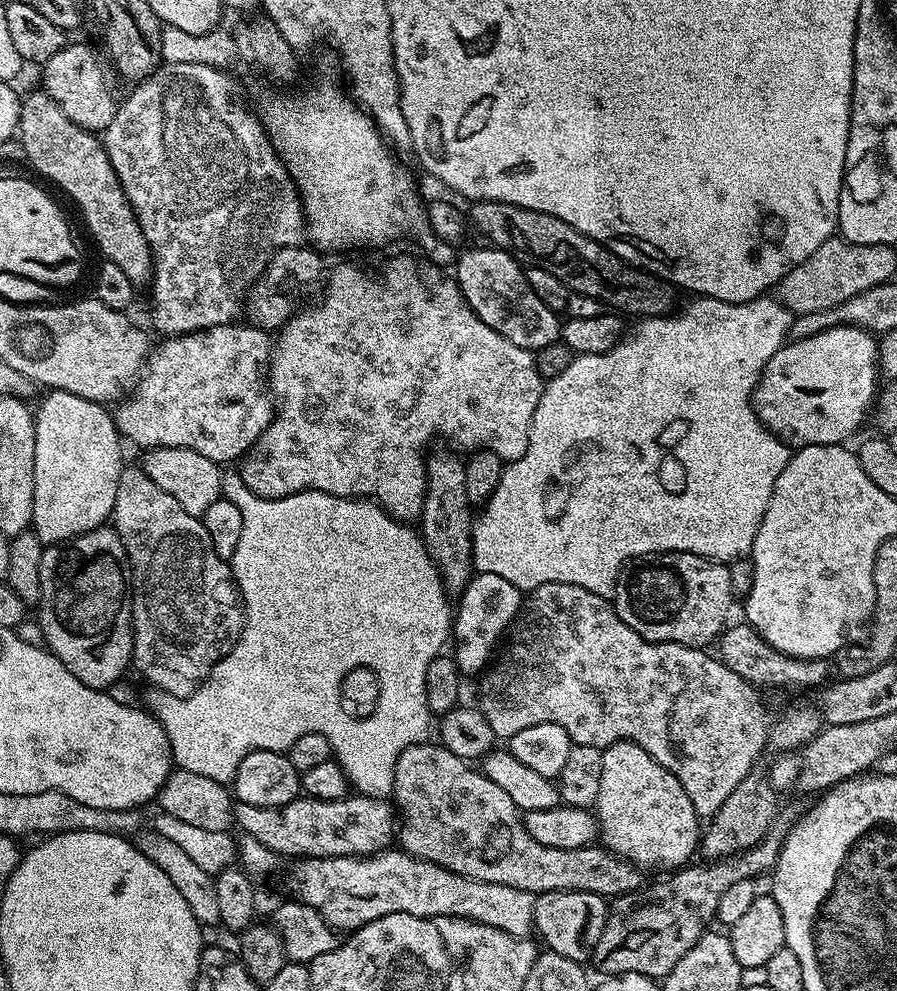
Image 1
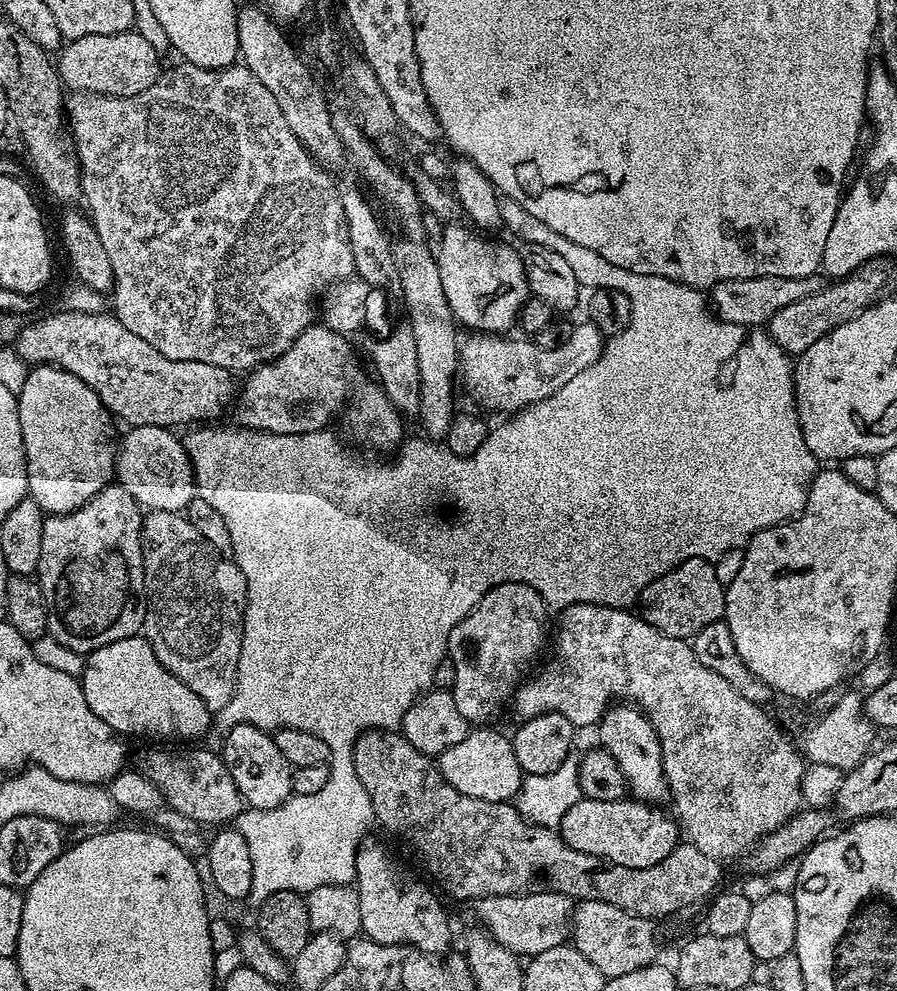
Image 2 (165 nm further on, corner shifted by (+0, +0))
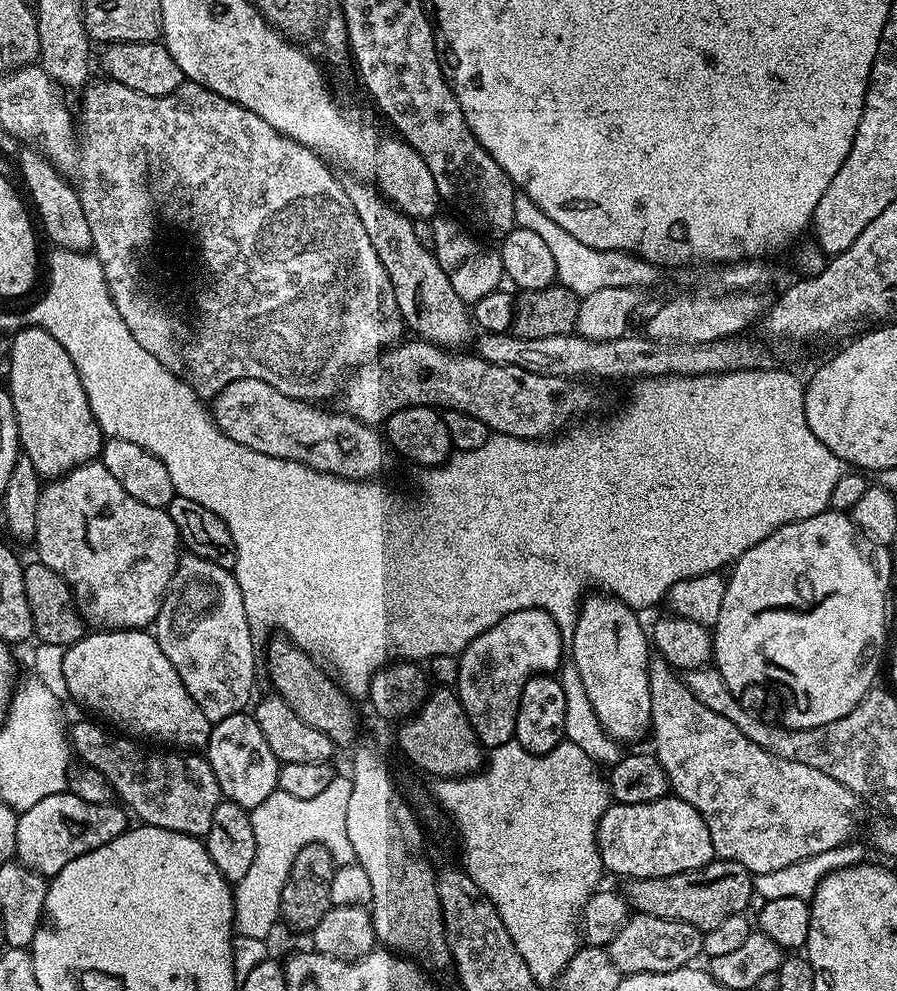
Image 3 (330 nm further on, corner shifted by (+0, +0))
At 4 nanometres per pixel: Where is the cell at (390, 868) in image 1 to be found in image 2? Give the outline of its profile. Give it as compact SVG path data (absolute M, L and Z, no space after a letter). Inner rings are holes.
M535 892L521 896L487 896L485 900L475 901L474 908L488 935L494 937L502 946L506 946L521 958L531 958L542 954L542 950L554 950L561 947L569 939L572 931L572 897L557 892Z

